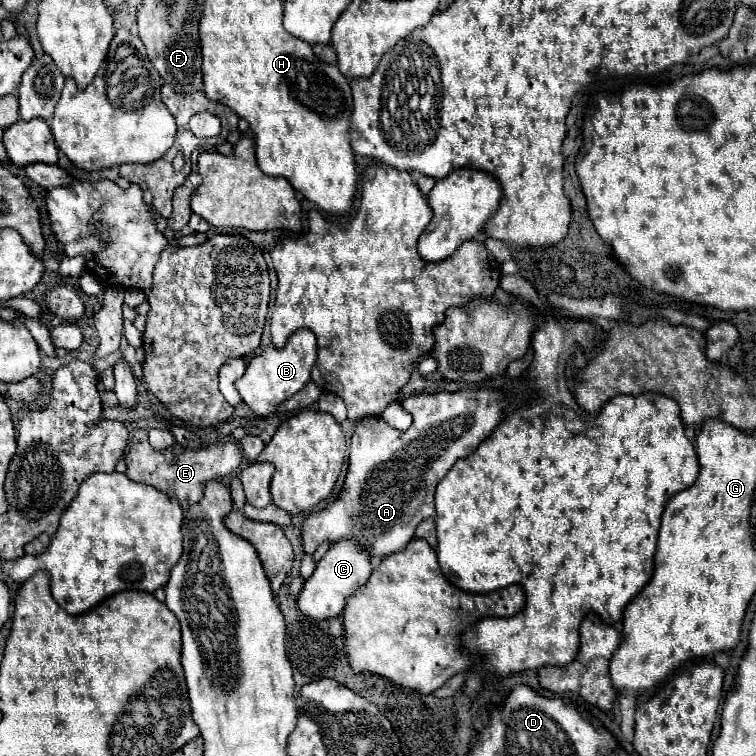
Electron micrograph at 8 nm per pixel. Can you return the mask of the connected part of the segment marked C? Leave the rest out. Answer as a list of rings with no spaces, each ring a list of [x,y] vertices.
[[[340,539],[340,543],[334,543],[328,549],[328,553],[318,561],[312,577],[304,583],[302,593],[298,597],[300,611],[316,621],[340,615],[346,599],[354,591],[358,591],[372,573],[372,561],[366,551],[368,549],[360,547],[360,543],[356,543],[356,539]]]

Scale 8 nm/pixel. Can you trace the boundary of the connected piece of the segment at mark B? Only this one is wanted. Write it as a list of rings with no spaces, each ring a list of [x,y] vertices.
[[[298,329],[284,345],[284,349],[276,349],[274,345],[266,347],[260,355],[254,355],[246,367],[246,373],[236,381],[236,389],[242,397],[242,401],[258,415],[258,417],[270,417],[276,413],[276,407],[290,399],[294,393],[298,393],[308,381],[310,381],[310,371],[312,371],[312,365],[316,363],[316,335],[310,331],[310,329]]]

